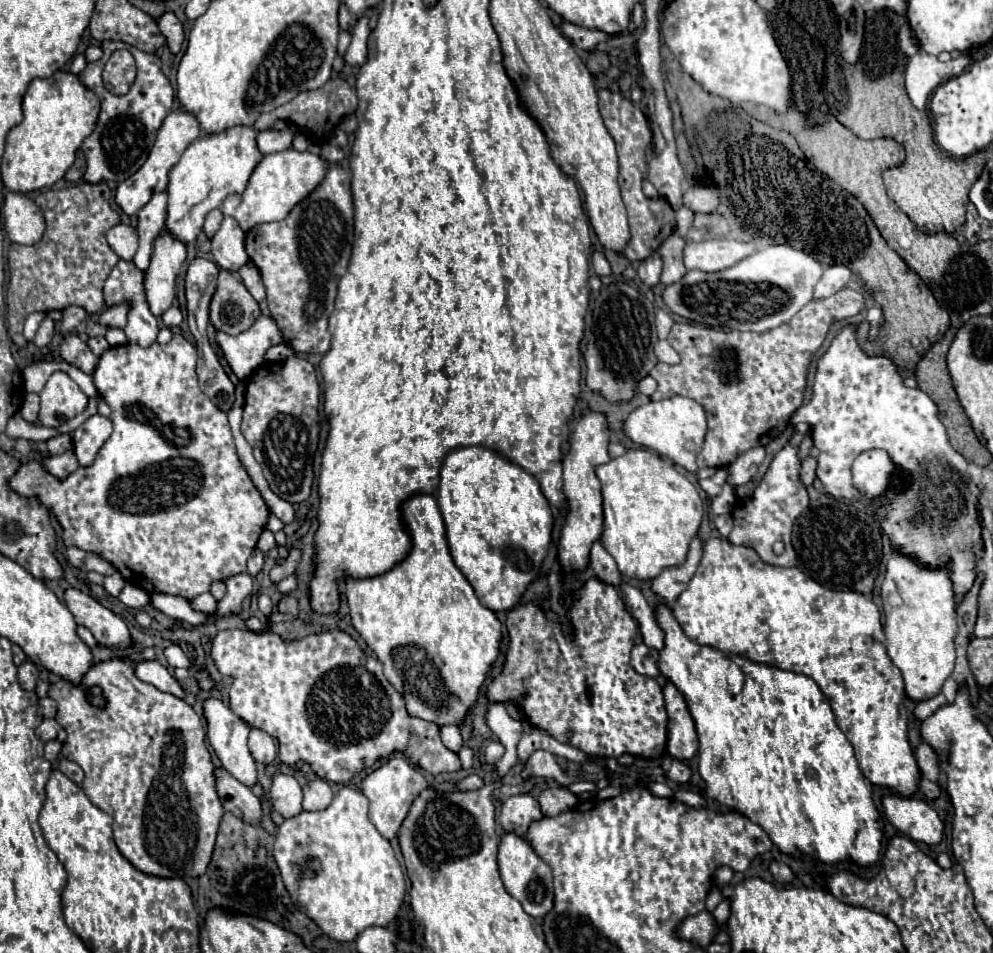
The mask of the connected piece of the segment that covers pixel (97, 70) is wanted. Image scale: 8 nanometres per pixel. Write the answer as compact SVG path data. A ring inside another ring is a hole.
M104 41L102 51L104 51L104 55L100 61L88 63L86 69L82 73L78 73L78 79L82 81L82 85L86 85L90 91L94 91L102 105L96 129L82 143L82 151L84 151L86 163L88 163L84 179L88 183L100 183L100 181L118 181L120 183L126 177L134 175L144 165L144 161L154 145L154 137L156 137L164 117L172 109L174 91L172 91L170 81L164 77L162 61L156 55L138 51L136 47L126 45L122 41ZM116 49L128 49L134 55L134 59L138 59L138 75L126 95L112 95L110 91L106 91L102 87L104 63Z

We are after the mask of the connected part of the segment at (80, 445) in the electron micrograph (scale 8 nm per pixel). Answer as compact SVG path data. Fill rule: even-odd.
M102 415L90 417L74 431L72 443L74 443L74 453L76 453L80 467L92 465L96 453L106 443L110 433L112 433L112 423L110 423L110 419L106 419Z

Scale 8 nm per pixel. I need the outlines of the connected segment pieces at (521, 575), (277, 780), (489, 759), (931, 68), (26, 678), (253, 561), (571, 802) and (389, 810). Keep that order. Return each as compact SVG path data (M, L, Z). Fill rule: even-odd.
M460 447L446 455L440 471L436 501L444 517L446 537L456 567L474 587L480 603L490 611L510 611L536 579L552 541L552 511L538 481L522 467L510 463L488 447Z
M278 773L272 779L270 801L274 811L280 813L284 819L296 817L302 811L302 787L292 775Z
M490 741L490 743L486 745L486 749L484 749L486 763L492 763L492 765L494 765L502 755L504 755L504 747L502 747L502 743L498 743L498 741Z
M920 49L914 57L910 57L906 67L906 91L912 105L916 109L926 109L934 89L946 83L948 79L964 73L968 65L970 65L968 55L960 55L956 59L942 63L938 61L938 57Z
M24 661L20 667L18 667L18 681L22 685L22 689L26 691L34 691L36 687L36 681L38 681L38 669L32 661Z
M254 549L252 557L250 557L250 561L248 561L248 573L250 573L252 577L258 575L258 573L262 571L262 565L264 565L264 555L262 555L260 549Z
M554 787L554 789L542 791L538 801L540 801L542 813L548 815L548 817L554 817L558 813L576 809L576 805L578 805L578 797L572 791L564 789L564 787Z
M400 757L388 759L380 769L366 775L366 779L362 781L362 793L370 801L370 821L374 823L374 827L378 829L378 833L382 837L394 839L398 835L400 825L402 825L414 797L418 797L418 793L422 793L422 789L426 789L426 787L428 787L428 781L424 779L424 775L414 765L410 765L408 761L404 761Z

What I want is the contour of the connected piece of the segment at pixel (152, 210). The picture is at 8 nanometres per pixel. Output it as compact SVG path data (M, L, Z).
M154 193L154 197L138 211L138 237L140 237L140 247L134 257L134 263L138 269L146 269L150 265L150 255L154 247L154 237L164 229L166 221L166 193Z

